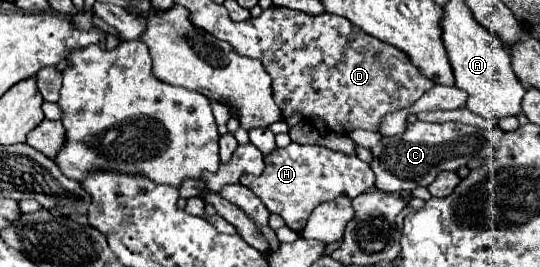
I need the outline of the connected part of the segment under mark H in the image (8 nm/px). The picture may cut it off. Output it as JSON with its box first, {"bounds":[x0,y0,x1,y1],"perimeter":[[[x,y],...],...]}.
{"bounds":[242,142,374,232],"perimeter":[[[292,142],[288,148],[276,148],[268,154],[264,164],[266,168],[260,176],[244,176],[242,184],[248,186],[270,212],[280,214],[286,226],[294,232],[300,232],[306,226],[308,216],[318,204],[338,196],[356,198],[374,186],[374,172],[366,162],[324,146],[302,146]]]}

